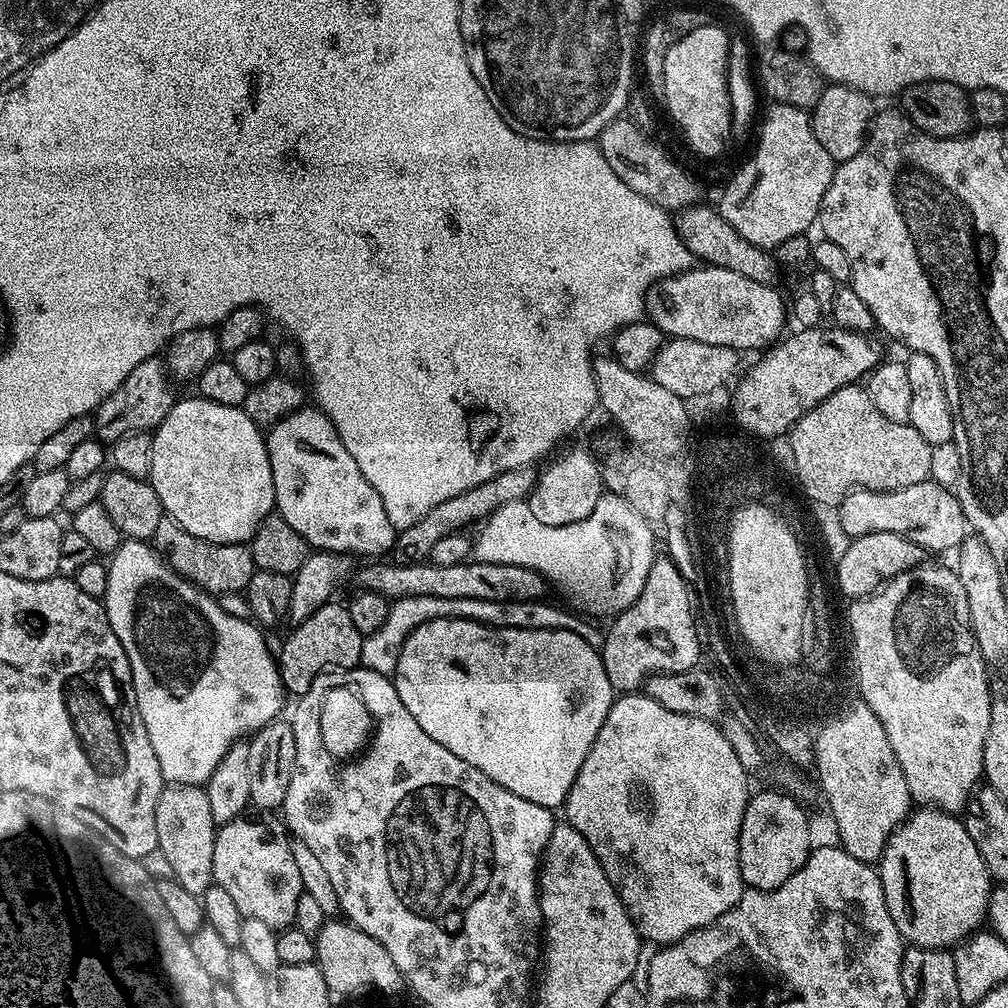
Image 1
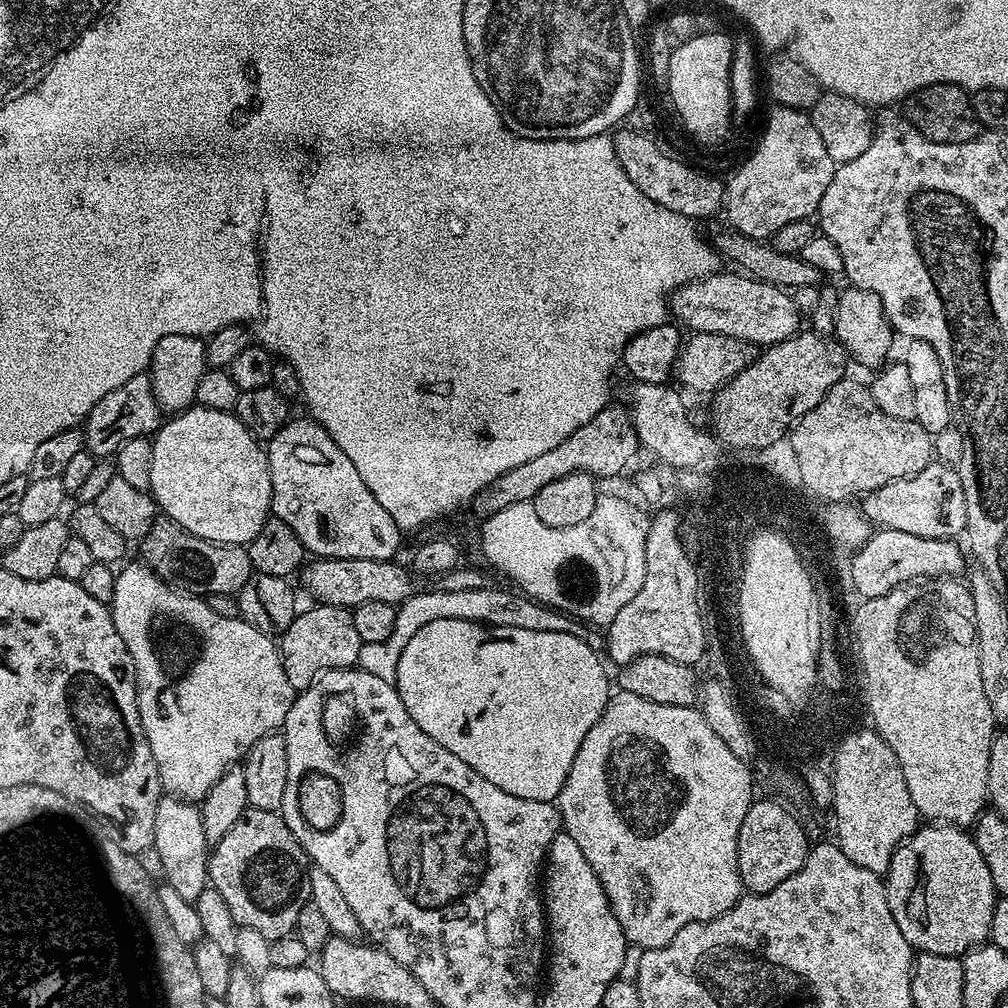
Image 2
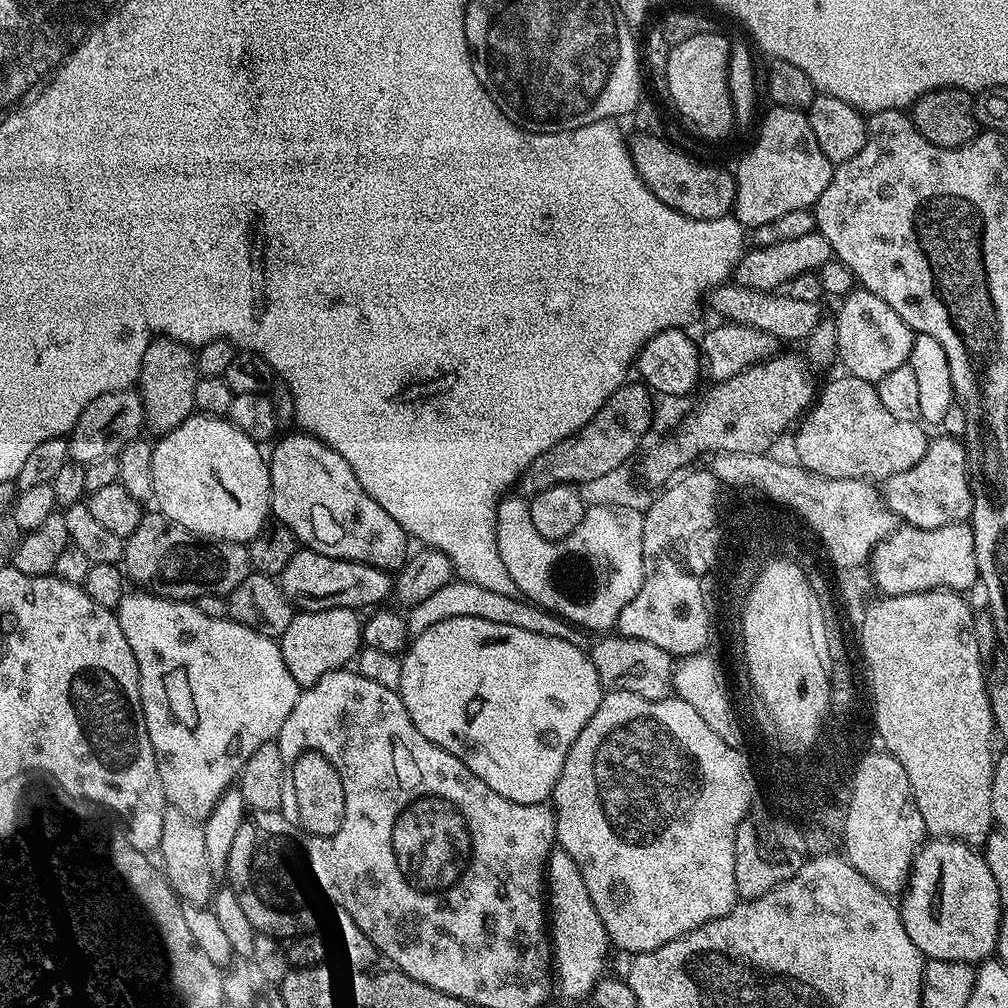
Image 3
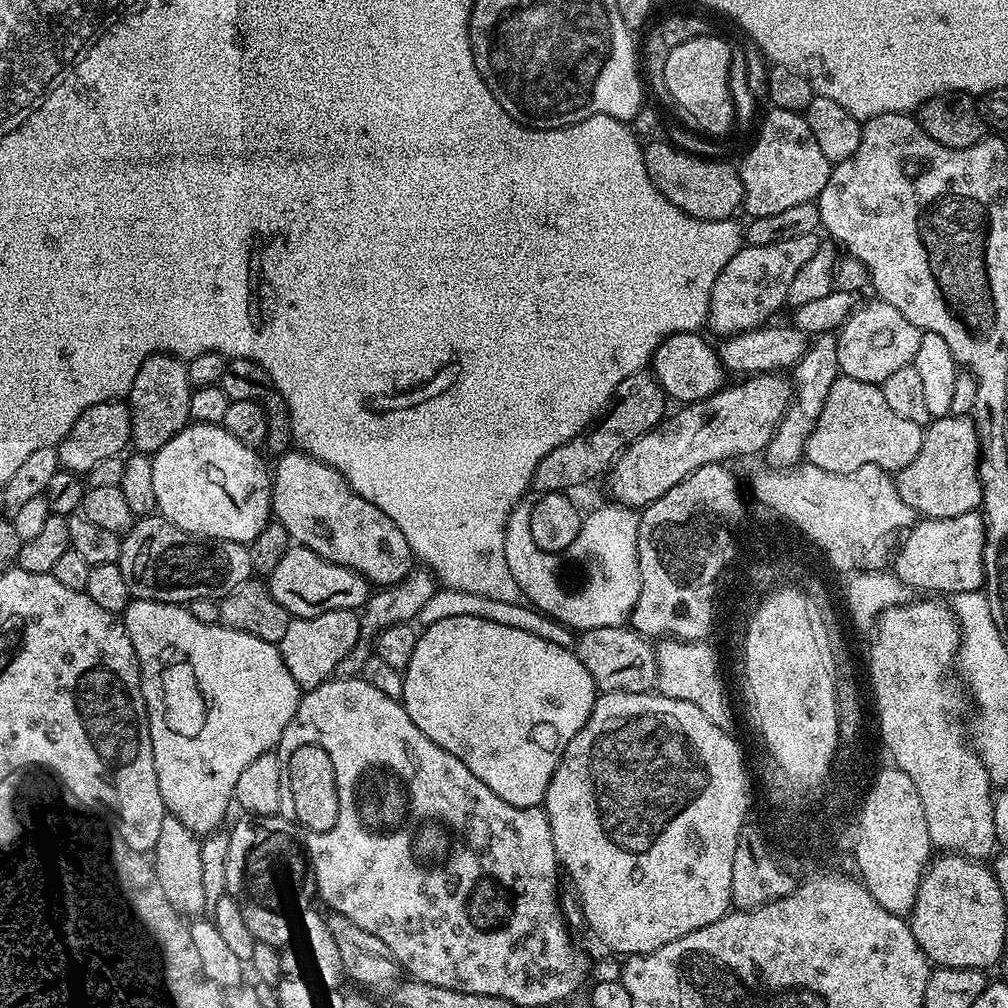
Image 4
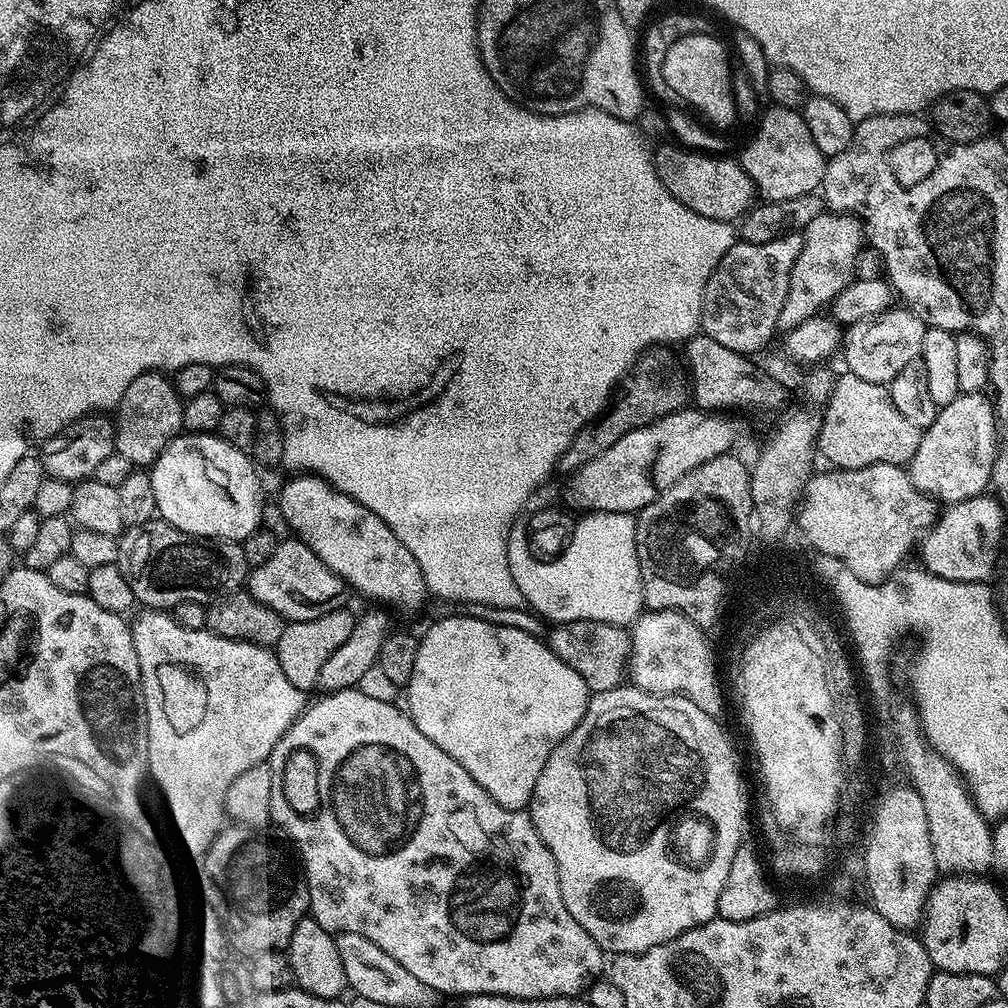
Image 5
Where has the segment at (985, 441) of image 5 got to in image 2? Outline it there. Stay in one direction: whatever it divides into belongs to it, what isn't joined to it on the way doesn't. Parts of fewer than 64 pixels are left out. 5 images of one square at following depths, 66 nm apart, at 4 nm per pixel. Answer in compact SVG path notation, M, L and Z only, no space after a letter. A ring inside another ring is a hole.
M927 464L918 474L905 480L886 482L863 497L862 511L869 524L890 530L903 530L905 534L918 534L918 538L951 540L967 529L964 492L957 483L958 472L948 464ZM936 484L944 484L939 488ZM952 484L952 488L950 485Z

